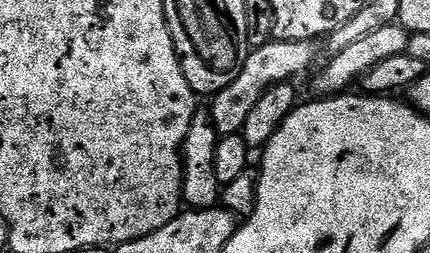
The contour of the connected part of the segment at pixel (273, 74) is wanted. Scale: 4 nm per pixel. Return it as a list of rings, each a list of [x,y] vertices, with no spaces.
[[[273,38],[265,46],[250,49],[241,66],[241,74],[237,74],[237,78],[233,78],[233,82],[229,82],[225,90],[216,92],[210,101],[211,121],[214,122],[219,135],[240,135],[245,126],[245,118],[249,118],[249,110],[257,106],[257,98],[261,98],[261,94],[275,84],[286,84],[294,81],[294,76],[301,75],[314,62],[315,47],[310,40],[285,42]]]

